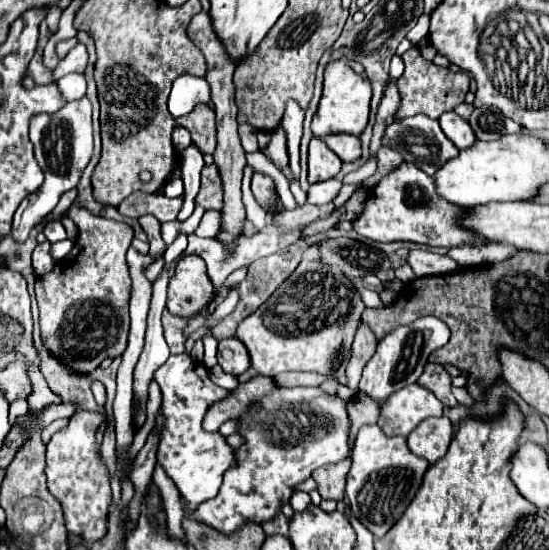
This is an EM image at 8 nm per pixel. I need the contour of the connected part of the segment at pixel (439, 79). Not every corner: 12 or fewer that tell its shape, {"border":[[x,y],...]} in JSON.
{"border":[[402,54],[396,120],[440,118],[464,102],[468,74]]}

